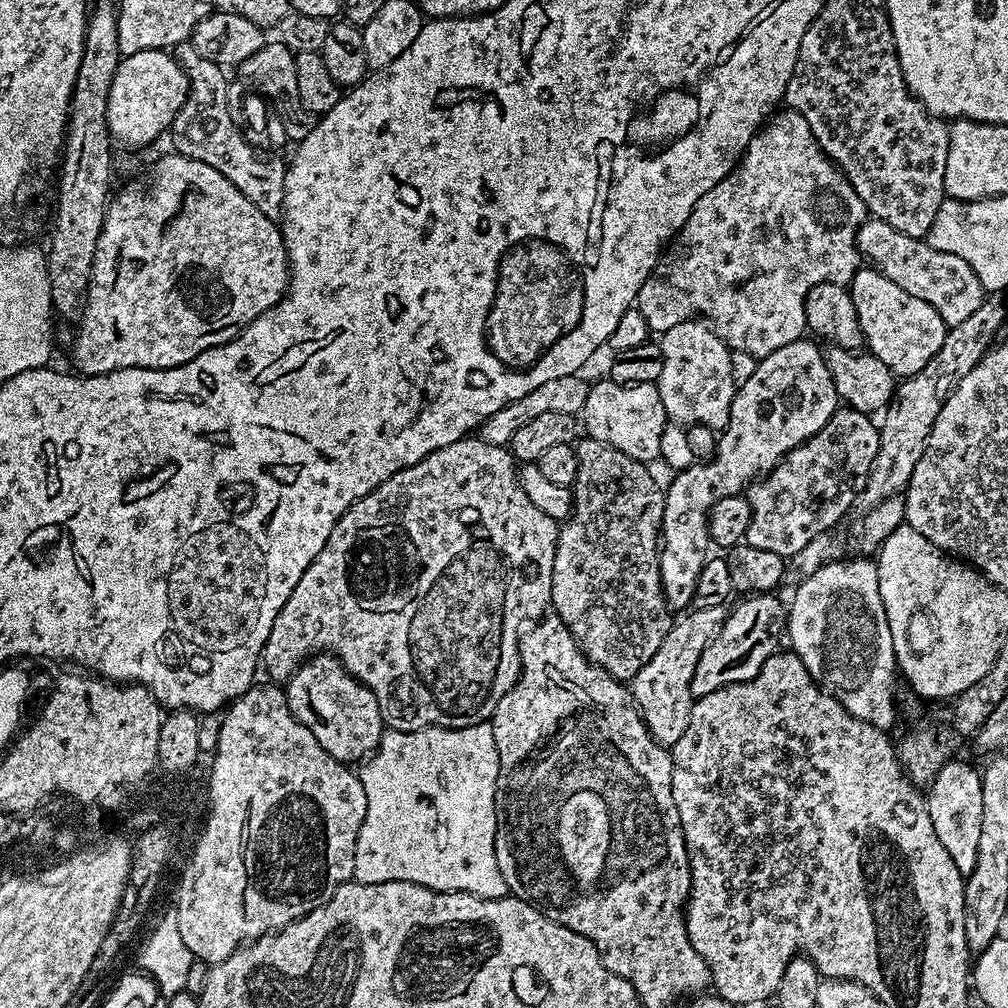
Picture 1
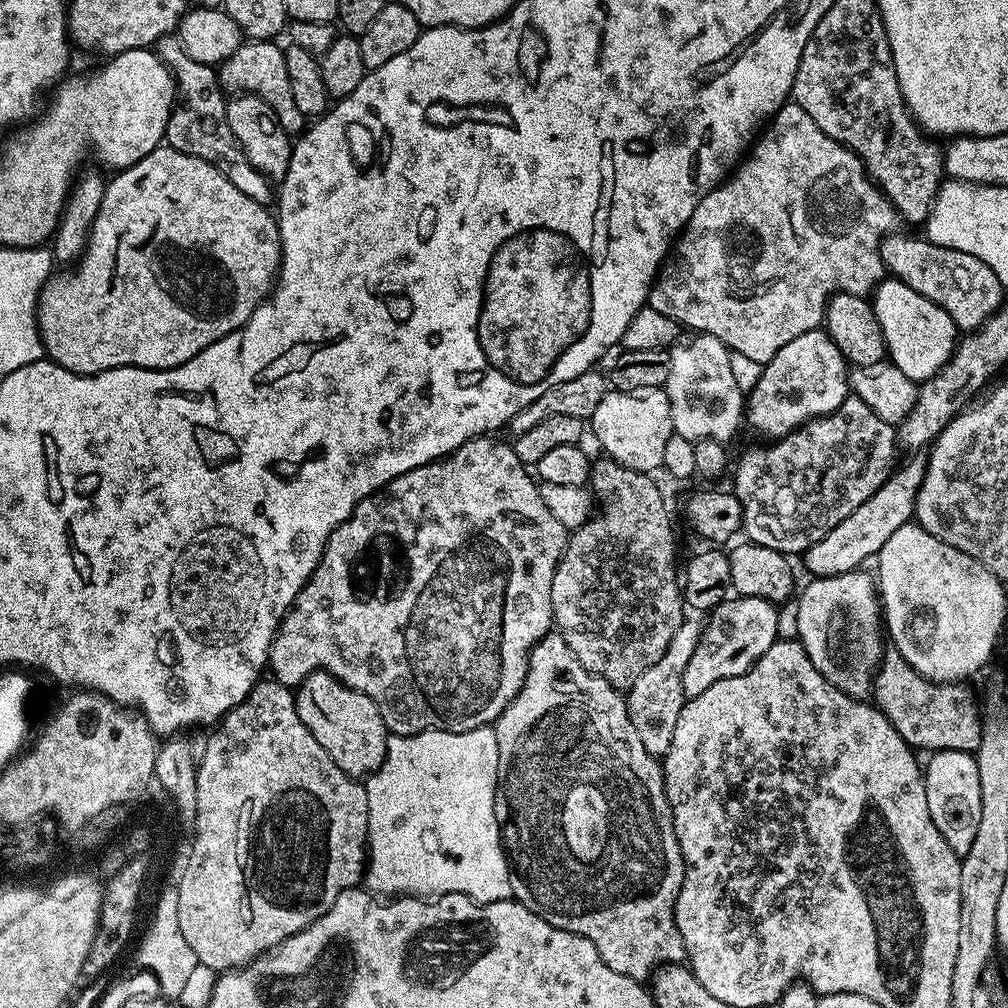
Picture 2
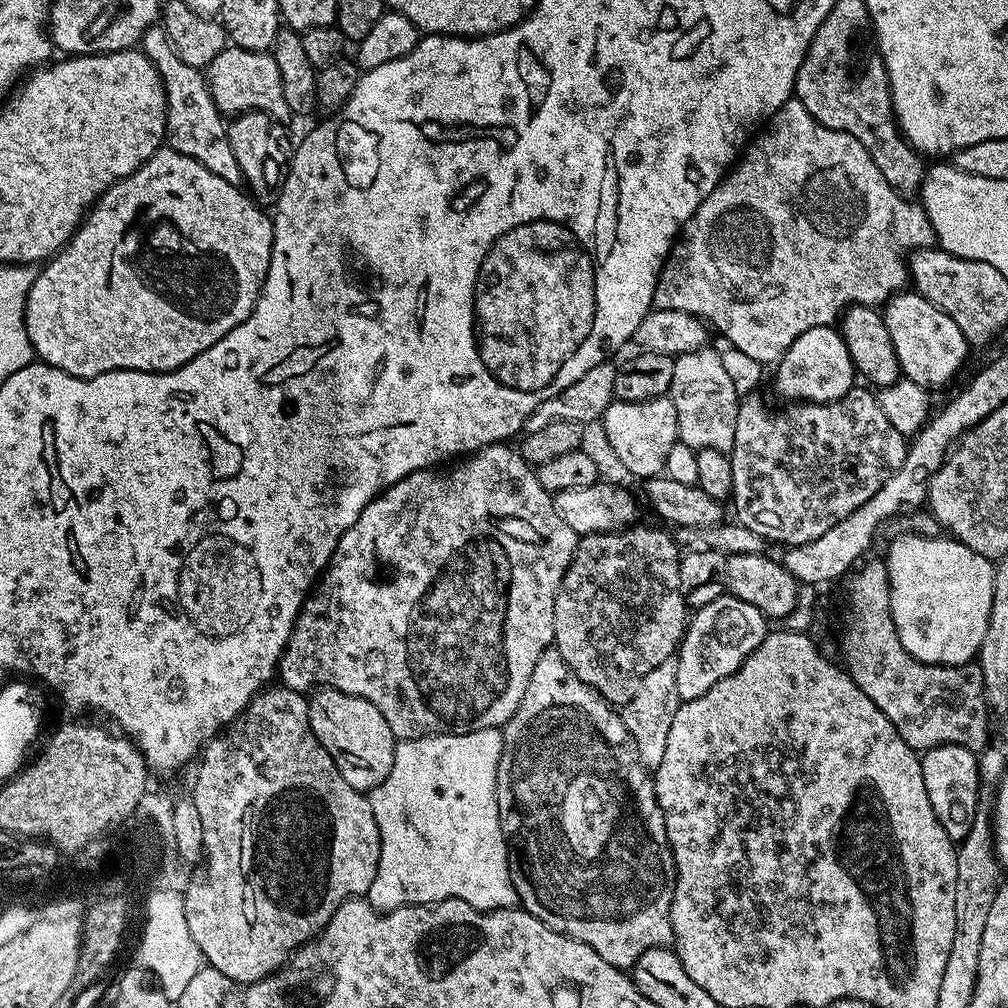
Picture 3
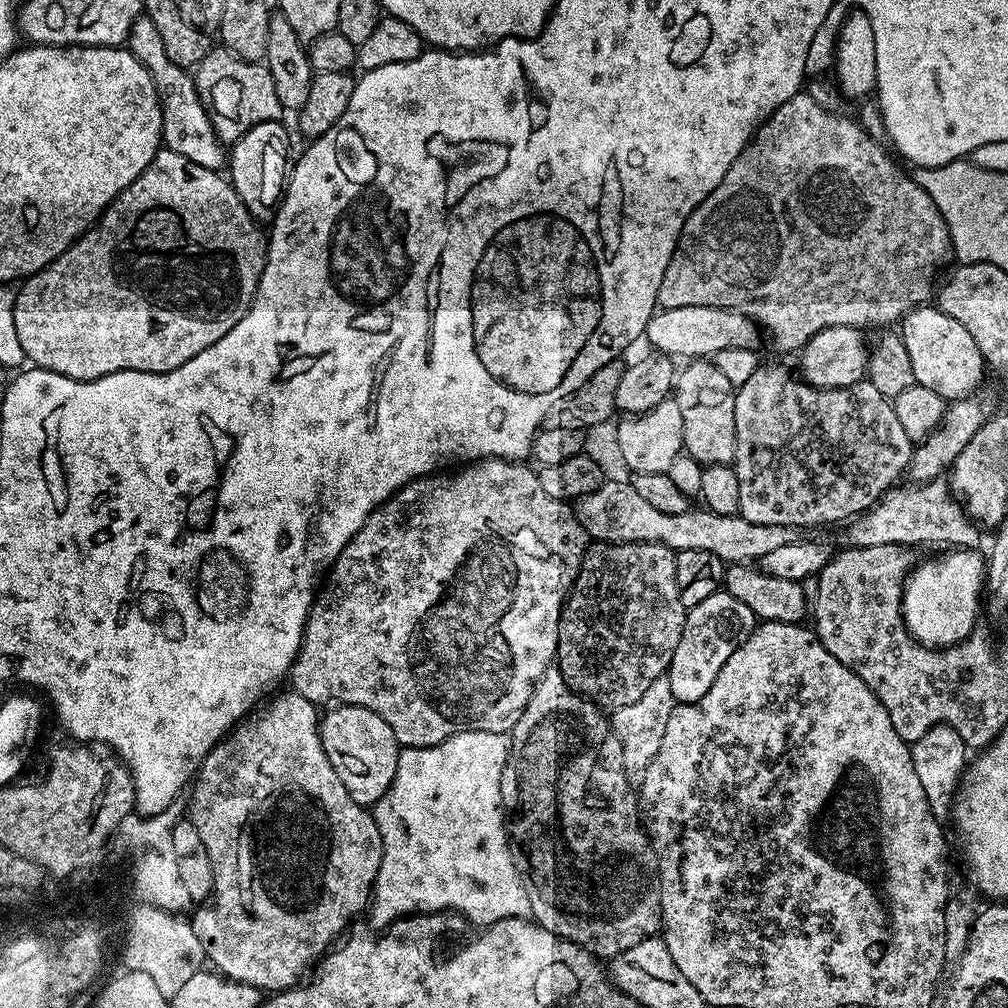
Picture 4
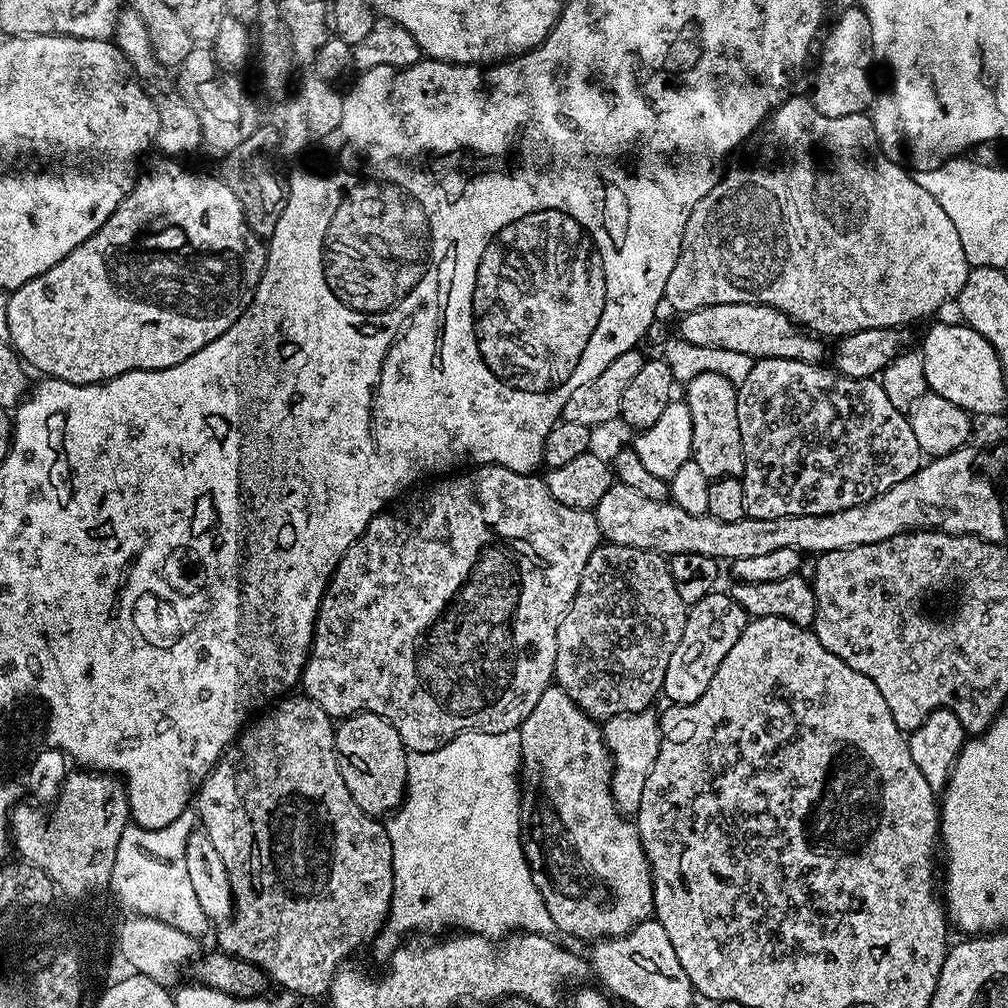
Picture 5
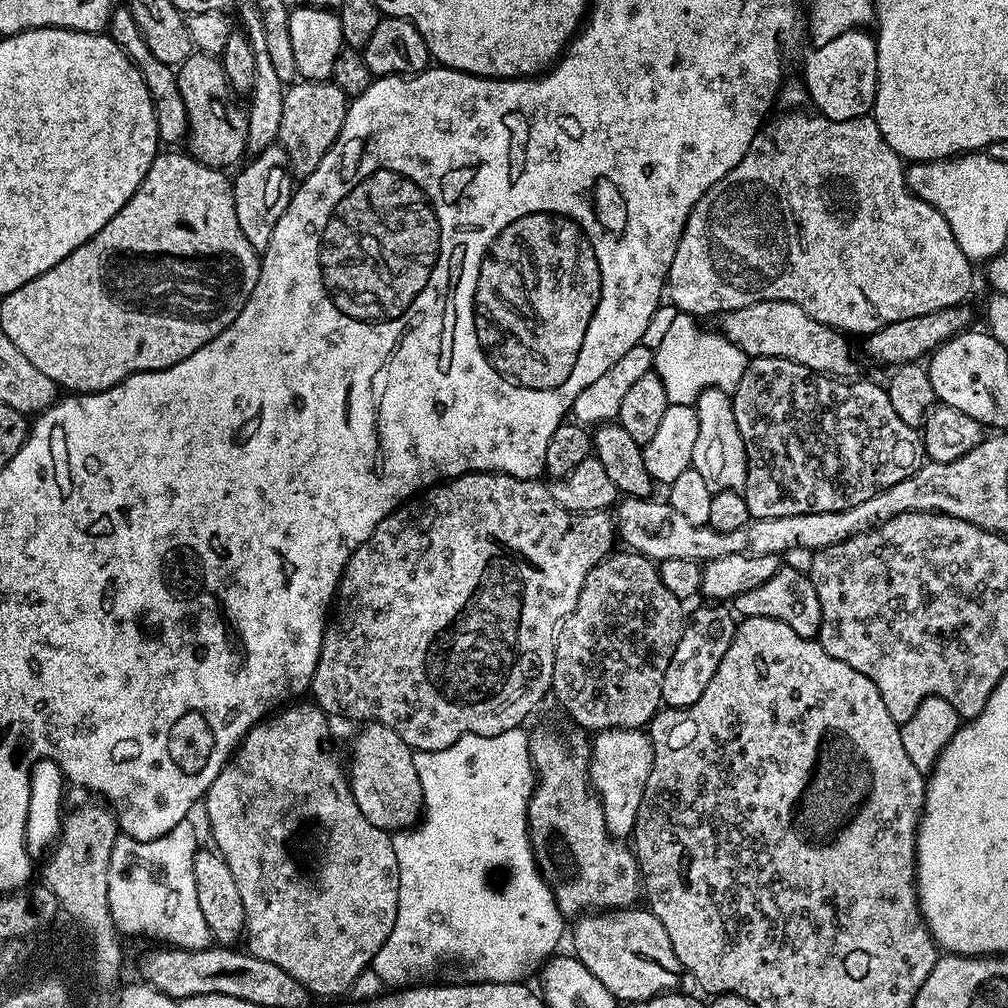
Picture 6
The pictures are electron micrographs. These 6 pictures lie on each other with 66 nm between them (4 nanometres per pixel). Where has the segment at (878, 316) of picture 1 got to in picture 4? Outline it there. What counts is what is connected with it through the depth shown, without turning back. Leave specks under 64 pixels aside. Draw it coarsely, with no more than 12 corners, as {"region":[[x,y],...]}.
{"region":[[935,306],[902,335],[916,383],[945,402],[985,383],[970,333]]}

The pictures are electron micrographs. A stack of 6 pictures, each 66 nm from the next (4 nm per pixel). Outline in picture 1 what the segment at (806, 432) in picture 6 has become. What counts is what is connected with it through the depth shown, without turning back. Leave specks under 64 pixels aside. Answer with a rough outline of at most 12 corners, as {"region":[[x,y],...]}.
{"region":[[837,407],[748,485],[747,544],[791,558],[859,501],[879,441]]}

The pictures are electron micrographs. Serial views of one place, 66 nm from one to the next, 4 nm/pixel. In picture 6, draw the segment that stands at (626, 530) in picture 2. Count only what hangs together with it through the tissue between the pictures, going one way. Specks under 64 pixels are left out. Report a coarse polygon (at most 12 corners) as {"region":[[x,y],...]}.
{"region":[[616,550],[560,624],[551,695],[589,733],[643,729],[685,605]]}

